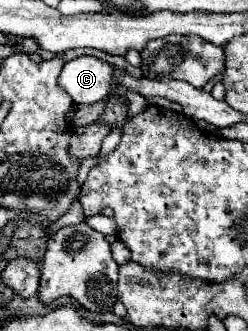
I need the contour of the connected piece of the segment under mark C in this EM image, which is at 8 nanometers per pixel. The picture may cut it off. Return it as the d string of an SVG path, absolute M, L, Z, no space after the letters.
M79 56L65 62L59 84L71 94L75 104L95 104L111 92L111 64L95 56Z

